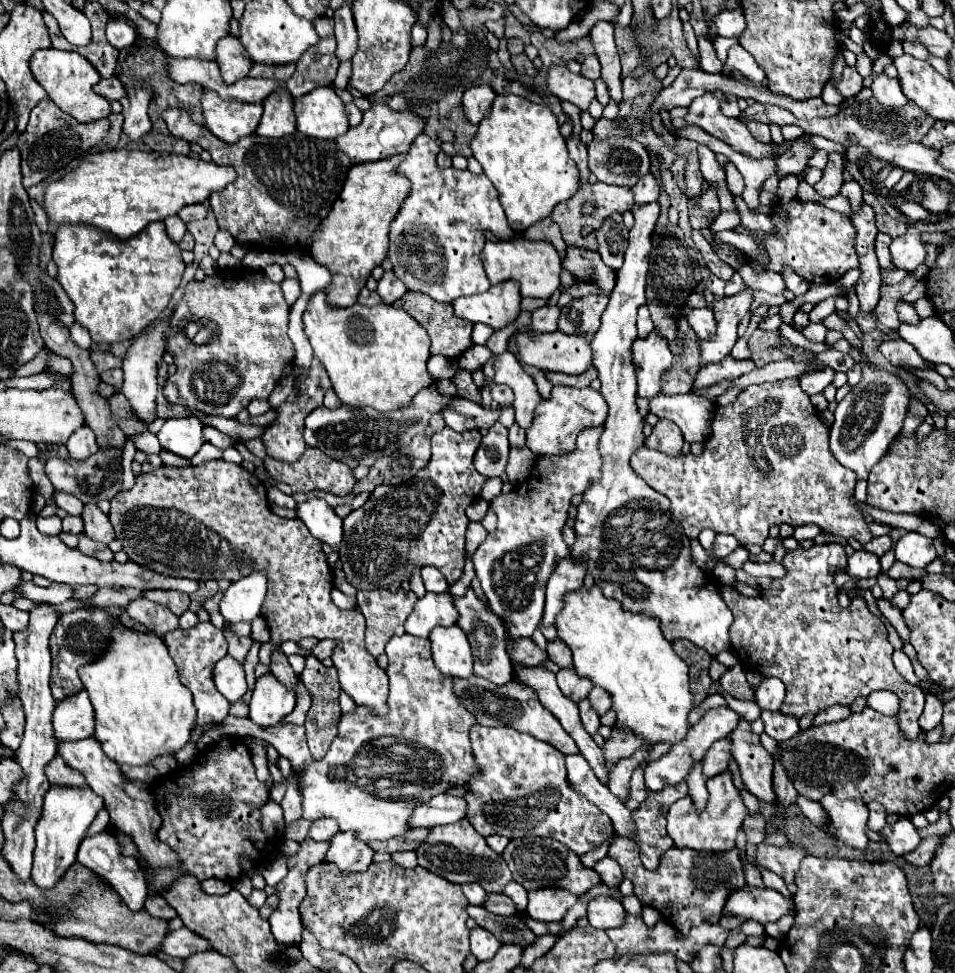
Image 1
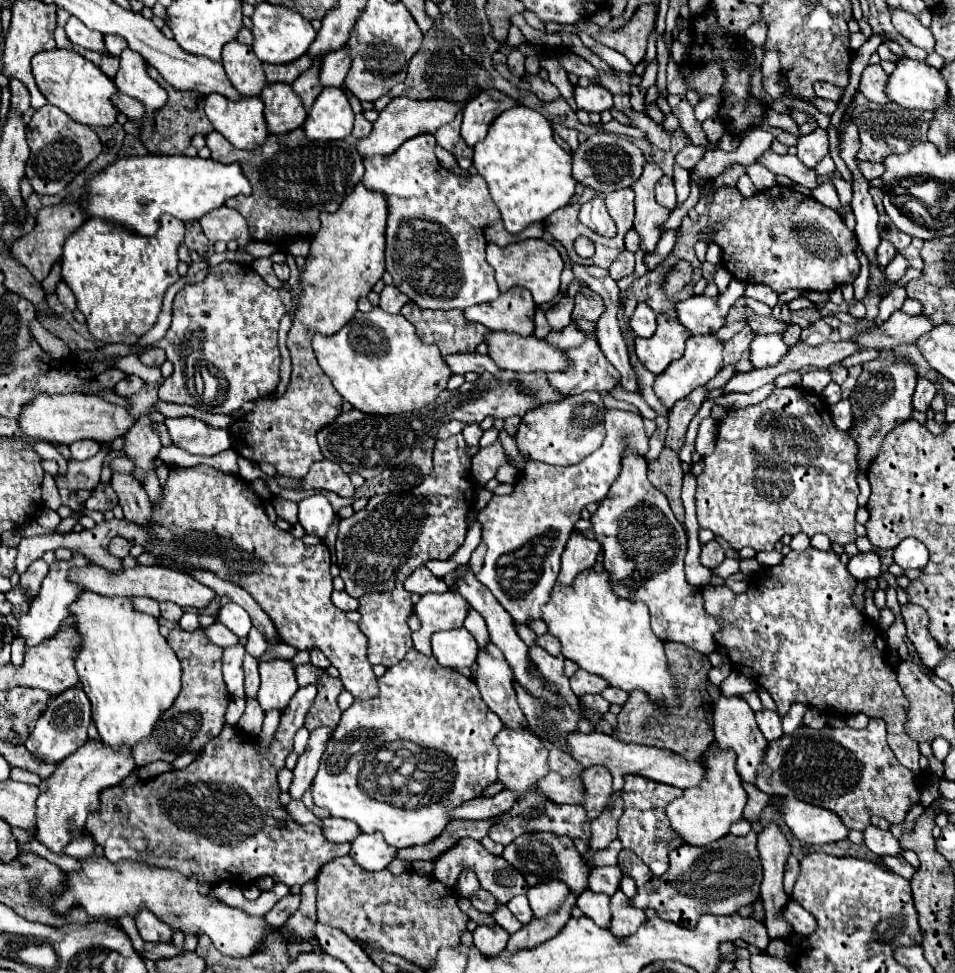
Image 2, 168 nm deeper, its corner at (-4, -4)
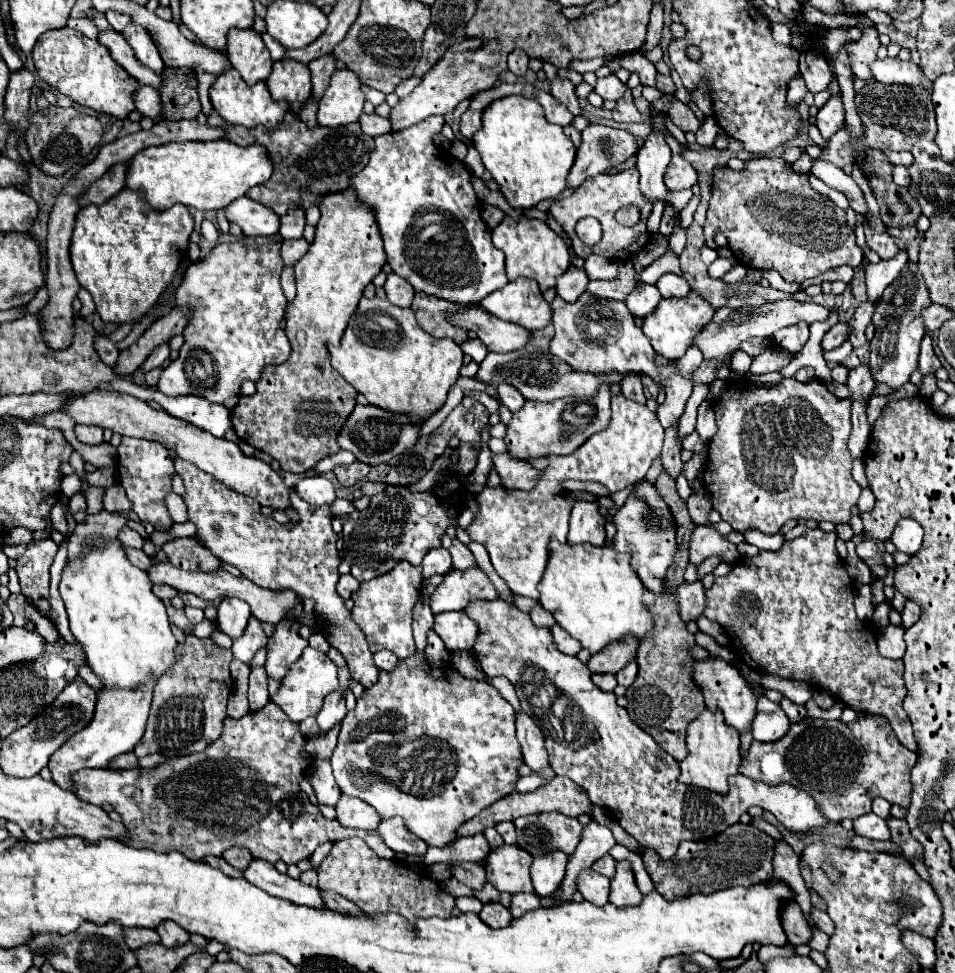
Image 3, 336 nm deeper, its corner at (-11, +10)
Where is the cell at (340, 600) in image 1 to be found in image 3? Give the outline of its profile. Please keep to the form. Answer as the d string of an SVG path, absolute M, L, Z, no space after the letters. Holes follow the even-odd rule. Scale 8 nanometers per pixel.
M345 574L345 576L339 578L339 582L337 582L337 592L339 592L341 598L347 600L355 590L359 590L359 582L357 582L351 574Z

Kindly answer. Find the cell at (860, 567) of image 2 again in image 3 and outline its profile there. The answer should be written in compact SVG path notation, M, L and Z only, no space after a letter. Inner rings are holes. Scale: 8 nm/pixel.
M863 540L861 544L857 544L857 554L861 560L867 560L867 558L873 558L877 554L877 544L873 540Z

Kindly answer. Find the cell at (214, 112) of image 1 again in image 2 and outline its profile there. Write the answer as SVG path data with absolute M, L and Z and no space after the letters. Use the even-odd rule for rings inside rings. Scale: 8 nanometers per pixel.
M210 94L204 110L214 130L220 132L234 148L252 150L268 136L264 104L258 96L232 102L220 94Z

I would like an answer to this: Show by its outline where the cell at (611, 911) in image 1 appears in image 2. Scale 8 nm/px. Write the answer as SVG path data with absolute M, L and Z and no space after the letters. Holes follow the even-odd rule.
M586 890L584 894L578 896L576 906L588 916L592 918L600 928L608 928L610 920L612 920L612 912L610 912L610 896L606 894L596 894L592 890Z

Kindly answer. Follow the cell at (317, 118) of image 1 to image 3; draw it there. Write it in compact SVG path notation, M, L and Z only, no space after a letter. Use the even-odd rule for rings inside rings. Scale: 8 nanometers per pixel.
M343 68L331 76L329 88L319 100L317 122L319 126L337 128L357 122L363 114L365 94L361 92L361 80L355 72Z

